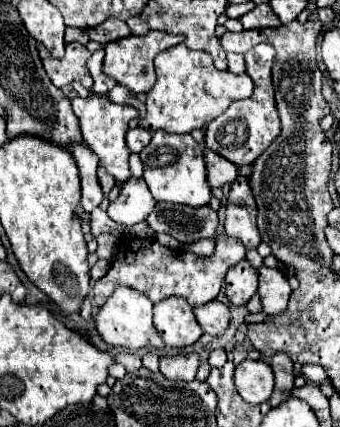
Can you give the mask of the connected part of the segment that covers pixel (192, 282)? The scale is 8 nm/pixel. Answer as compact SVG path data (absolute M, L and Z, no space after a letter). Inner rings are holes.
M226 233L216 235L214 243L216 243L216 247L214 247L212 255L198 257L192 253L178 255L174 249L162 247L154 239L130 237L130 241L120 243L120 249L118 249L108 273L94 283L94 287L92 287L94 301L98 303L98 307L102 307L106 303L106 299L112 295L112 291L116 289L116 285L128 285L128 287L144 293L146 297L150 297L152 303L178 295L178 297L184 297L190 303L190 307L204 305L204 303L216 299L216 295L220 293L228 267L236 265L238 261L242 261L246 257L246 249L244 249L242 241L238 241L234 237L226 237Z

